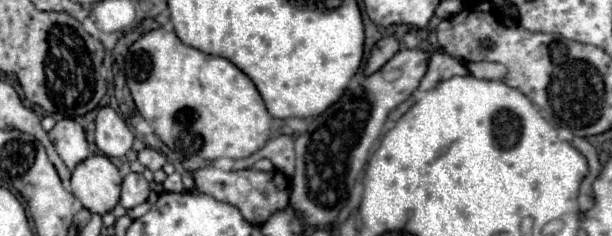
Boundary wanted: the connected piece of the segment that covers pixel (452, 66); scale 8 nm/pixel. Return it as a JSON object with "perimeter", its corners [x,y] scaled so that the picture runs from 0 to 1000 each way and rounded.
{"perimeter":[[[690,169],[686,195],[706,229],[699,305],[690,331],[690,347],[686,347],[686,381],[706,381],[719,339],[732,339],[739,322],[765,322],[768,314],[765,288],[752,254],[745,254],[745,246],[739,246],[732,229],[712,220],[696,169]]]}

